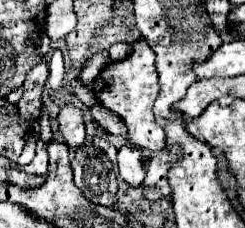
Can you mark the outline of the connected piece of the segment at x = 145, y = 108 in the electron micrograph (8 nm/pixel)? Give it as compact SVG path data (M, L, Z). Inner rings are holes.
M144 38L130 44L132 50L124 60L112 60L94 80L94 98L114 116L124 120L128 128L128 144L140 150L162 150L166 144L164 130L156 124L152 106L158 96L158 74L155 67L155 55Z

